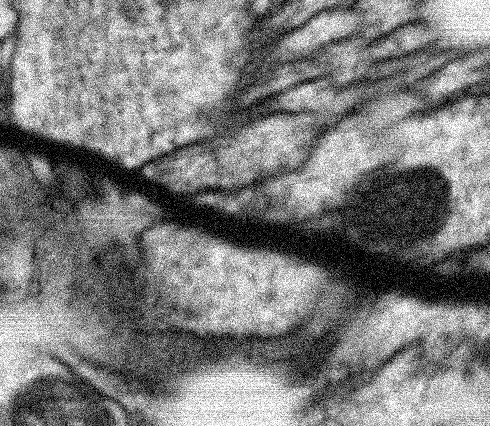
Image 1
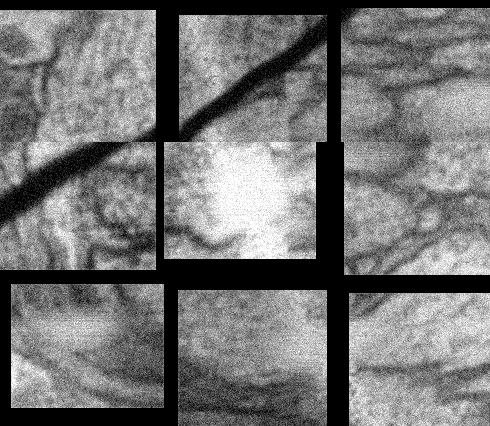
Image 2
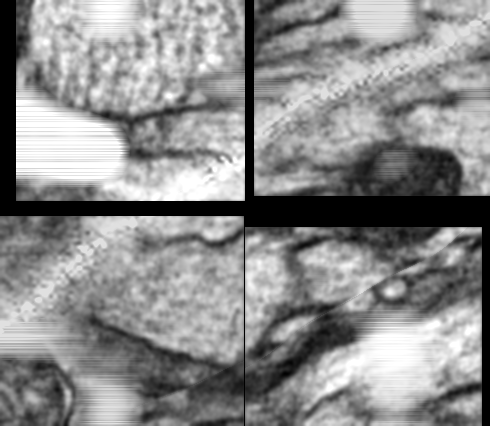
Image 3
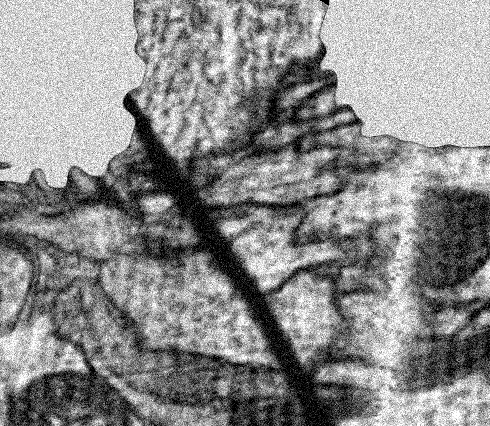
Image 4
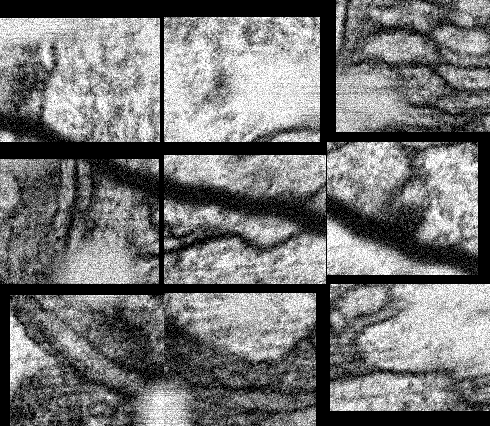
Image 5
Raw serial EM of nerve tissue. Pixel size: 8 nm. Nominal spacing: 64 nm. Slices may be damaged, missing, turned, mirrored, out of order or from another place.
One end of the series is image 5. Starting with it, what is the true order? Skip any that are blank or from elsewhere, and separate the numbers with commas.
5, 2, 1, 3, 4

